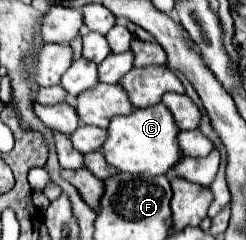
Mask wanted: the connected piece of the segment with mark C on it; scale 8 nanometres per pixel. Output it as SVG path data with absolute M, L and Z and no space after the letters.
M156 104L150 108L134 110L128 116L112 118L108 126L108 138L104 140L100 152L104 154L106 162L122 172L130 174L168 174L168 170L182 158L182 152L176 142L178 128L170 110L164 104Z

